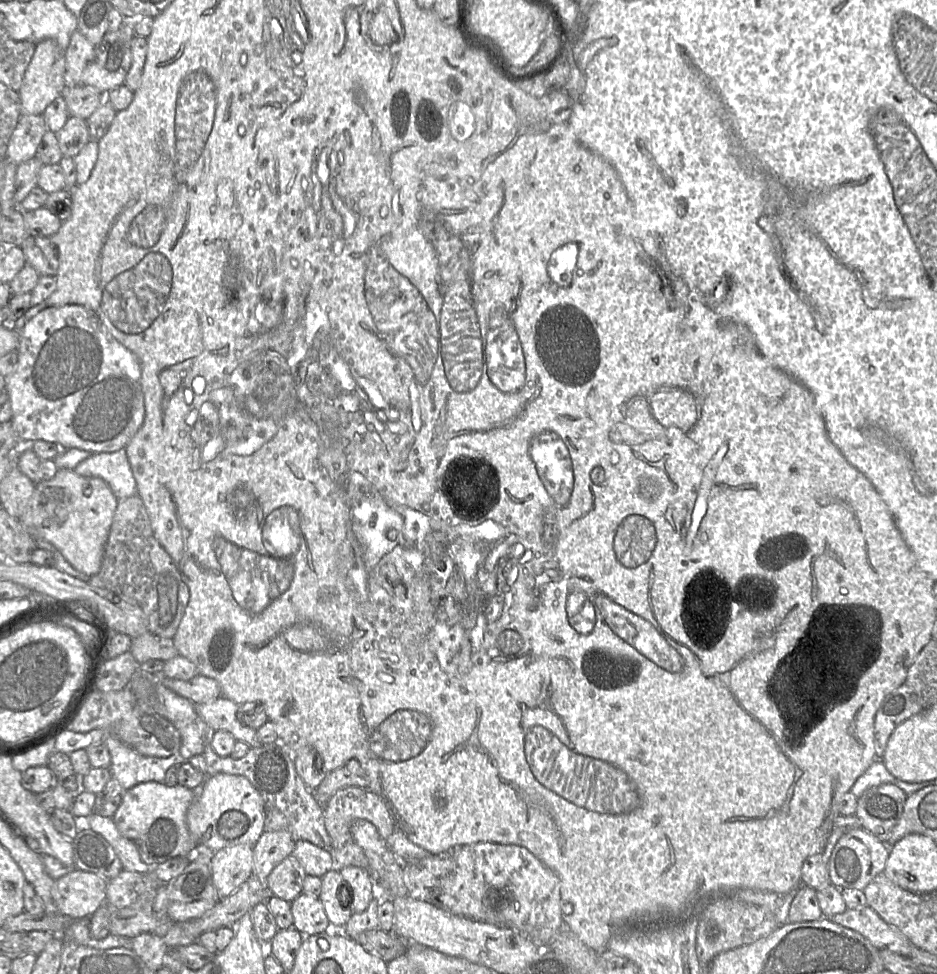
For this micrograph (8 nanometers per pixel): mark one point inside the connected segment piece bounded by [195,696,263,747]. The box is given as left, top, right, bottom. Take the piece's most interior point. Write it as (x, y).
(221, 713)

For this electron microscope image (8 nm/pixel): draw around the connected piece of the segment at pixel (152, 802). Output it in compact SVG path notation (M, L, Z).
M144 782L123 791L120 806L112 817L118 831L137 846L141 859L154 868L173 857L192 857L198 845L187 825L187 811L196 792L181 785L166 786L162 782Z

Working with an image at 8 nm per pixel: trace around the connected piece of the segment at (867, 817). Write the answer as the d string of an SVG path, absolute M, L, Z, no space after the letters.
M881 784L867 789L857 800L855 815L861 826L887 845L899 821L907 795L894 784Z

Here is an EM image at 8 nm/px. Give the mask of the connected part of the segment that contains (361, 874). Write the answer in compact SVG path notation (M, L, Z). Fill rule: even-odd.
M347 866L340 870L340 874L344 881L337 891L340 905L344 908L351 908L353 914L363 912L375 897L375 883L371 873L360 867ZM352 891L353 903L351 903Z

